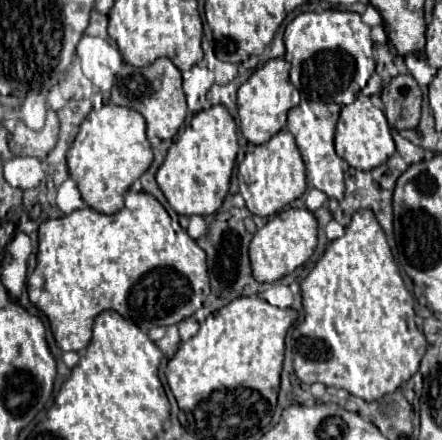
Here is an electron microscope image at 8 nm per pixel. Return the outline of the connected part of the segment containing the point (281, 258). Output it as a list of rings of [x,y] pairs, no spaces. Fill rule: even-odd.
[[[284,209],[276,213],[268,223],[254,233],[250,241],[250,263],[252,275],[260,283],[274,283],[280,277],[292,273],[296,267],[306,263],[316,249],[316,217],[308,209]]]

